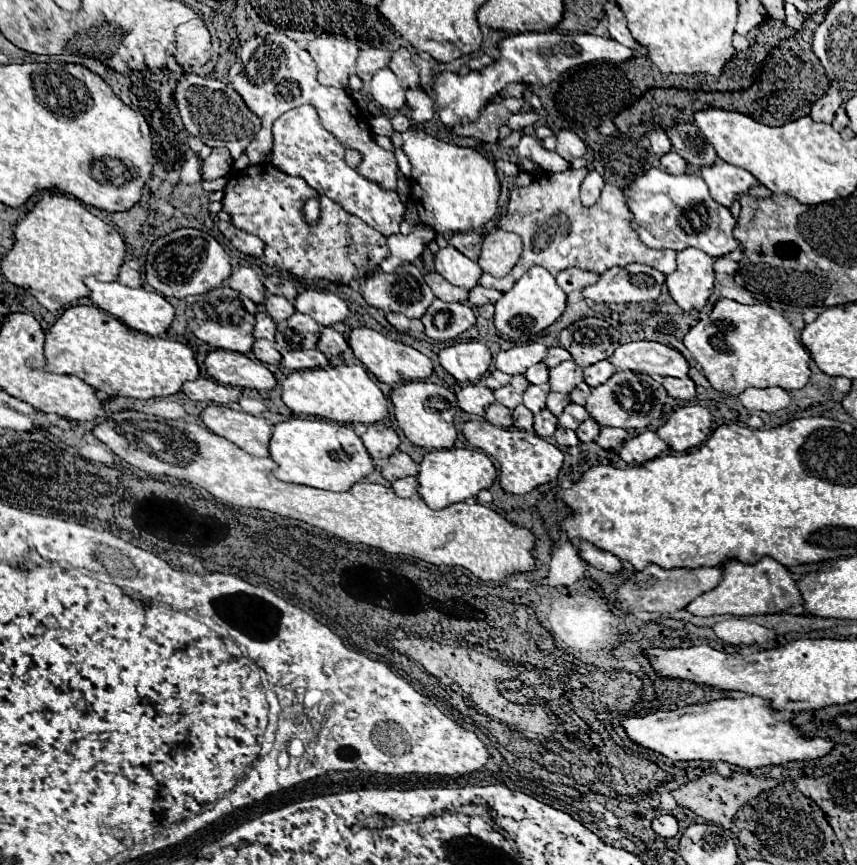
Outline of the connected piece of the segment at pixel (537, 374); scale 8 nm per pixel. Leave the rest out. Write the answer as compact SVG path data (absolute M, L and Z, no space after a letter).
M536 363L536 365L532 365L526 373L526 379L530 381L530 383L548 383L548 367L544 365L544 363Z

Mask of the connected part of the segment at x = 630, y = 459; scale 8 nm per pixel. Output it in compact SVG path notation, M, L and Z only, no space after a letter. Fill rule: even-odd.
M644 431L644 433L628 439L622 445L620 457L628 465L640 465L640 463L644 463L648 459L654 459L654 457L662 455L664 451L668 451L668 445L654 431Z

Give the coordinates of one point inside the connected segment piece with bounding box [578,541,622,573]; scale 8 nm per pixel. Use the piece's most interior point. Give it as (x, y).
(597, 558)

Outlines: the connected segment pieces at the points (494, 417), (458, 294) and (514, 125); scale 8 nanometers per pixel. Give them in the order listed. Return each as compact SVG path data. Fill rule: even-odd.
M492 403L488 409L486 409L486 419L496 425L496 427L512 427L512 411L508 407L504 407L502 403Z
M434 271L432 273L426 273L424 279L430 285L430 289L434 291L434 295L438 299L442 299L442 301L460 301L462 303L462 301L468 299L468 291L466 289L460 289L460 287L448 283L442 275L438 275Z
M535 111L513 114L508 121L508 127L514 131L521 131L525 127L533 125L539 119Z

